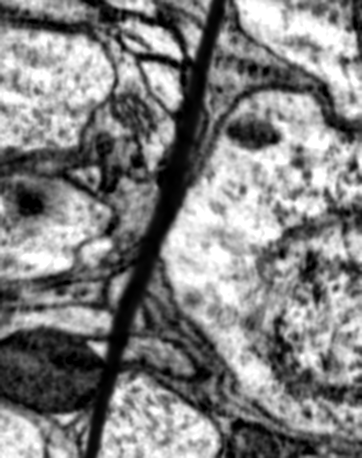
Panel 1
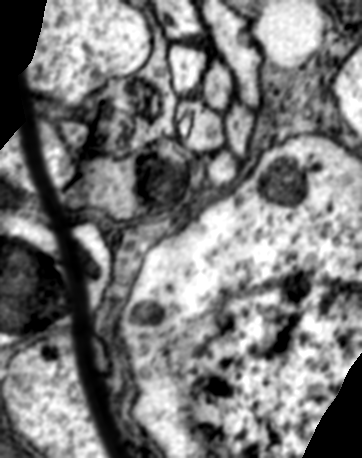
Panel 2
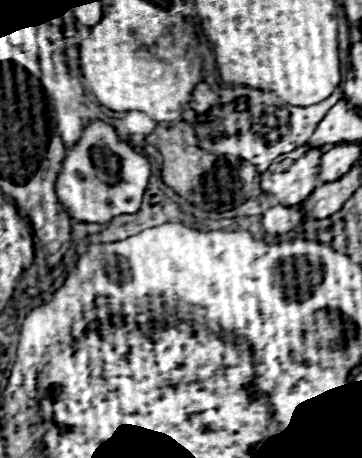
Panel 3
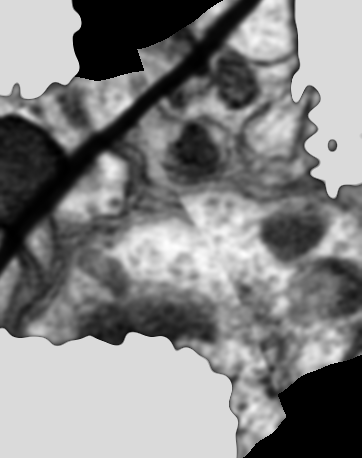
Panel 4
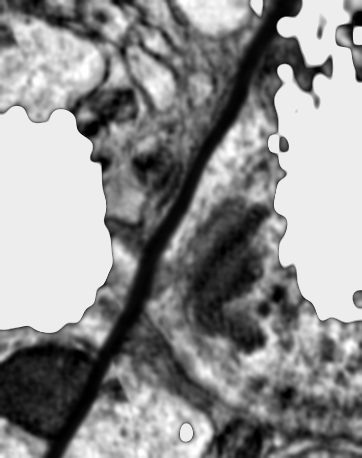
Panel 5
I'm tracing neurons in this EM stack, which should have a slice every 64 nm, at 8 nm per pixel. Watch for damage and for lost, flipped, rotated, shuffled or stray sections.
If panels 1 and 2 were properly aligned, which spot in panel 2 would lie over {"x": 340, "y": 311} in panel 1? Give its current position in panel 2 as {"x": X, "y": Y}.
{"x": 287, "y": 382}

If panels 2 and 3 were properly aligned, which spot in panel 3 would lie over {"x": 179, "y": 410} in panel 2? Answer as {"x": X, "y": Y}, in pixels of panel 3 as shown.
{"x": 57, "y": 354}

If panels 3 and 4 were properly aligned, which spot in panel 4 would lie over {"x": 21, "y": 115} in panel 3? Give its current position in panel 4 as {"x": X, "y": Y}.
{"x": 36, "y": 175}

